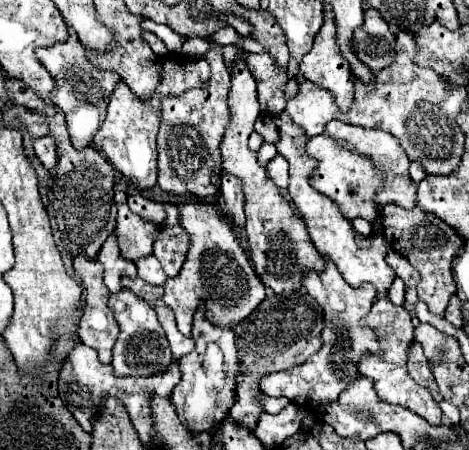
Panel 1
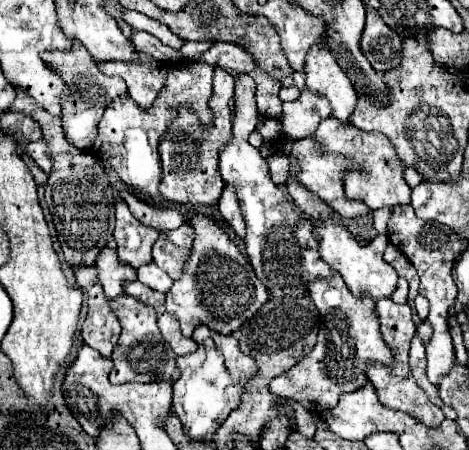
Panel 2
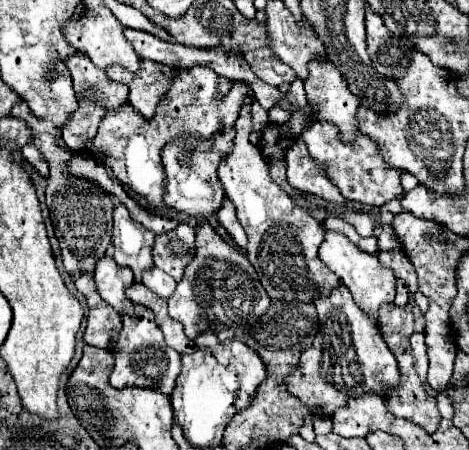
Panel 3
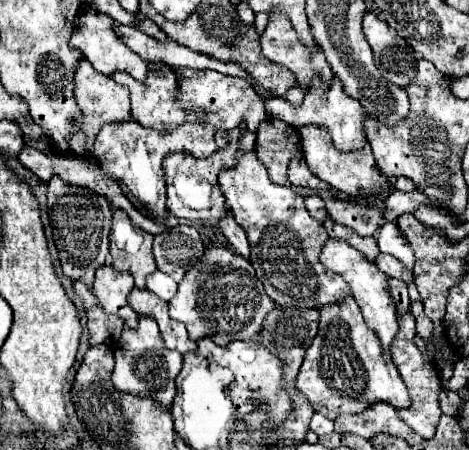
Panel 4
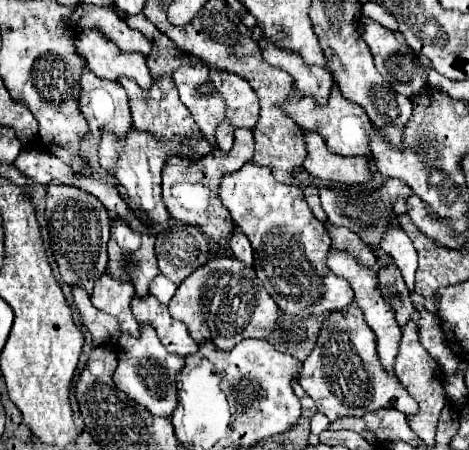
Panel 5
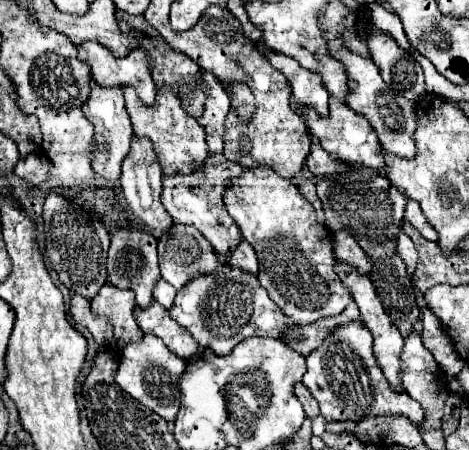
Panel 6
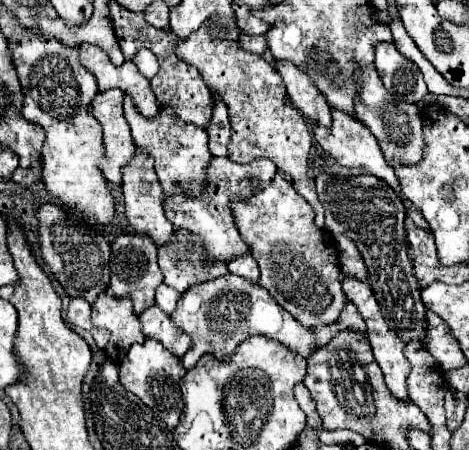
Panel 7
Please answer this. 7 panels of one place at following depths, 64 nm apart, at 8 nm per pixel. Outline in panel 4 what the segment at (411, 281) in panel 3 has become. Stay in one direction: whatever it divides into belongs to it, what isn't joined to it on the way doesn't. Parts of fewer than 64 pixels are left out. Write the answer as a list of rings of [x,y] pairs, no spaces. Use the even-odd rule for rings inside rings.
[[[379,253],[375,264],[379,270],[386,272],[390,277],[402,278],[404,282],[410,282],[412,280],[412,274],[396,258],[392,258],[392,255]]]

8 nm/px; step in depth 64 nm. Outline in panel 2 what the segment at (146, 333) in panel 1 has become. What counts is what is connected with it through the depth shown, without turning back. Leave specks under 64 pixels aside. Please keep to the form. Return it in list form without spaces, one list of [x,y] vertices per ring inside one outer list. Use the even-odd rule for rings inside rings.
[[[128,294],[112,300],[110,306],[122,324],[120,340],[112,352],[114,368],[110,372],[110,382],[124,384],[124,382],[172,382],[176,380],[176,372],[178,372],[176,354],[172,352],[172,348],[168,348],[166,340],[162,338],[156,326],[154,310],[142,304],[140,300],[134,300]]]

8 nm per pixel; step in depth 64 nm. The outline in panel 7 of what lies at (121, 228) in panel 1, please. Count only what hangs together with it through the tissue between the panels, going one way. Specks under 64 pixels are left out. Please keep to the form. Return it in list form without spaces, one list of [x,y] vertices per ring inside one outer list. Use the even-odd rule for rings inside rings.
[[[130,234],[118,236],[112,244],[108,292],[114,294],[116,298],[130,298],[134,304],[134,314],[140,316],[146,308],[156,304],[154,294],[160,284],[162,284],[162,272],[158,268],[156,246],[152,244],[152,240],[144,236],[130,236]]]

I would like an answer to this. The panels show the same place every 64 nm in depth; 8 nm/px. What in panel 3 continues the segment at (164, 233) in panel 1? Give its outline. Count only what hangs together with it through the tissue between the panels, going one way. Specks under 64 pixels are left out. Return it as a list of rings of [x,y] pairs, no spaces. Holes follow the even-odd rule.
[[[178,224],[174,230],[158,234],[154,240],[154,266],[170,274],[176,282],[196,254],[196,232],[188,224]]]

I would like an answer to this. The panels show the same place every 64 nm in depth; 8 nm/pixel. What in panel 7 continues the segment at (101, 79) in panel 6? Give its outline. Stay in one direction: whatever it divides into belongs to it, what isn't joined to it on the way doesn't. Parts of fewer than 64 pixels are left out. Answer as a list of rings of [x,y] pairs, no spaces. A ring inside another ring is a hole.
[[[88,44],[88,48],[80,48],[80,60],[84,68],[96,76],[100,92],[120,88],[126,96],[132,98],[134,106],[144,118],[152,120],[158,114],[158,100],[150,90],[150,80],[138,72],[134,62],[114,66],[104,50],[92,44]]]

